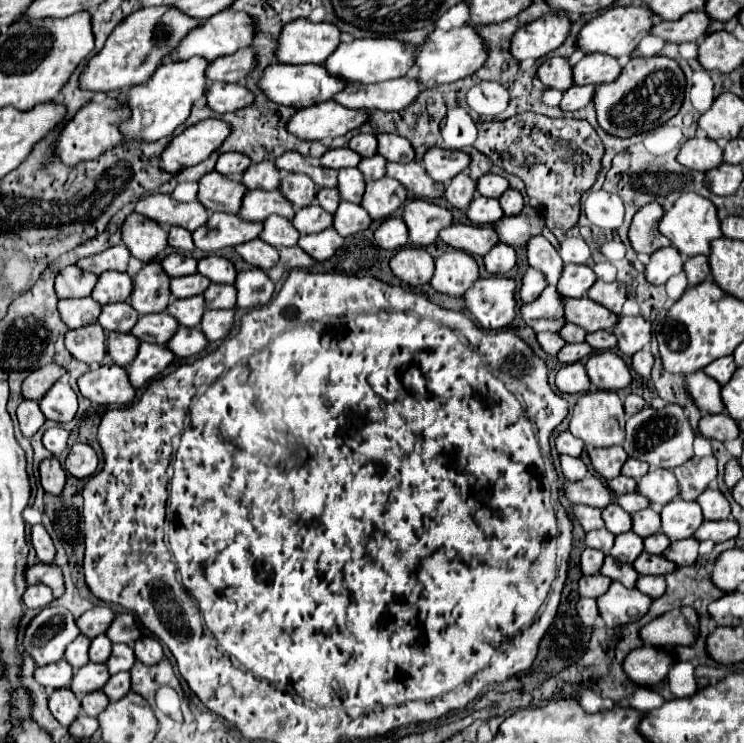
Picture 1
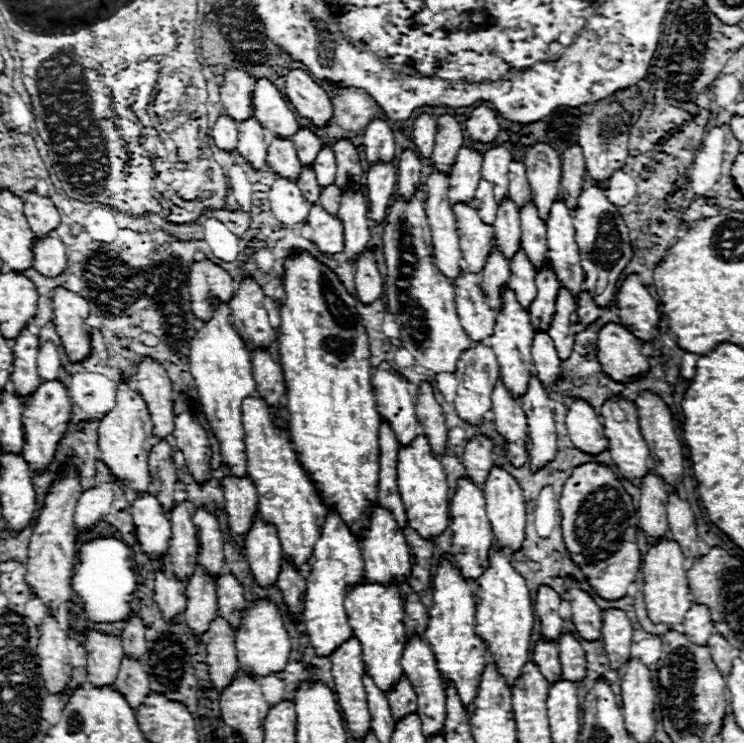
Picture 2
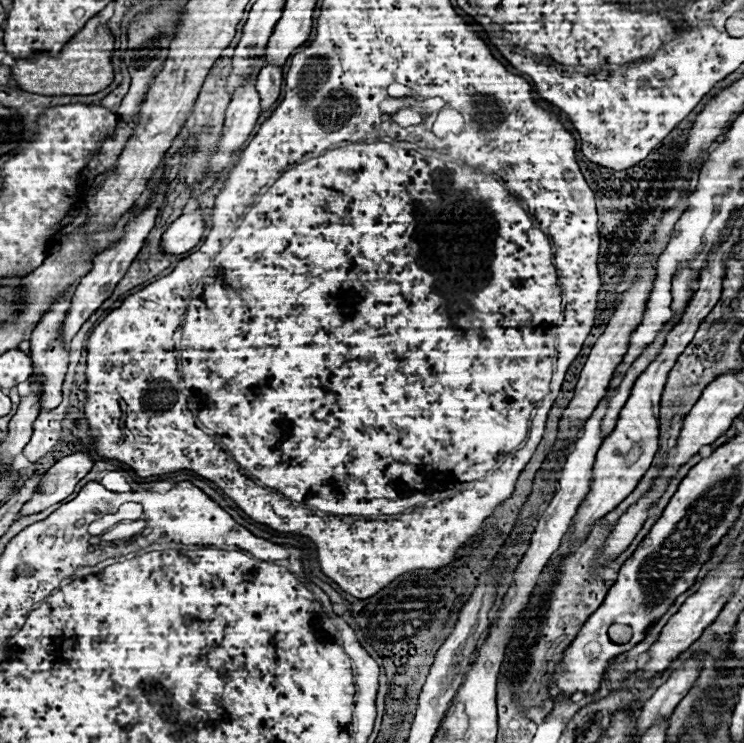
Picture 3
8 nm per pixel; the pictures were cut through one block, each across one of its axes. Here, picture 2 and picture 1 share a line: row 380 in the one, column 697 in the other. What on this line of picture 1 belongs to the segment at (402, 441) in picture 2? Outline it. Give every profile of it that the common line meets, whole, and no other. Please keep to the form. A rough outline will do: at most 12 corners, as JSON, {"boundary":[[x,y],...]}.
{"boundary":[[702,370],[686,376],[686,390],[700,412],[720,414],[718,382]]}

